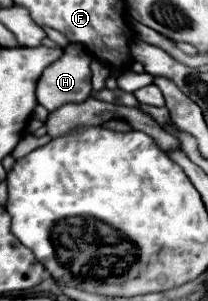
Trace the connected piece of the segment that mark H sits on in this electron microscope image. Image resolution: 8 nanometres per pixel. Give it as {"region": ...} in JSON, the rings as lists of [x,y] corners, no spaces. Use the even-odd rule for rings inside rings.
{"region":[[[79,43],[67,45],[63,57],[43,71],[37,83],[37,101],[49,111],[55,111],[67,103],[85,101],[91,95],[91,69],[89,69],[91,61],[93,61],[93,55],[83,45]]]}

